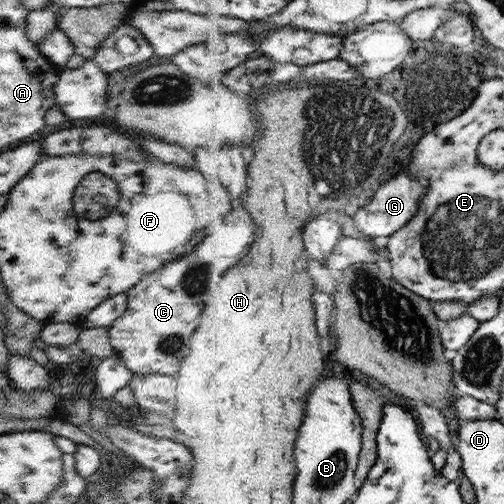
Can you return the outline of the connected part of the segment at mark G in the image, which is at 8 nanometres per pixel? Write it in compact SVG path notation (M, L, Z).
M409 167L406 168L406 172L402 172L398 178L390 180L386 186L382 184L376 190L375 196L368 205L355 211L357 228L366 236L383 240L384 242L387 241L418 216L420 206L422 206L421 200L425 197L428 189L429 180L416 178L409 172Z

